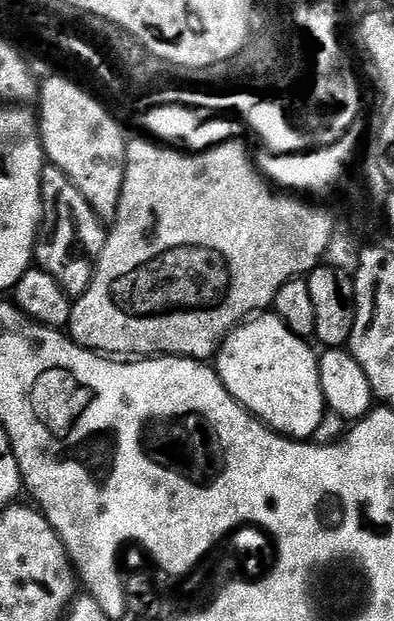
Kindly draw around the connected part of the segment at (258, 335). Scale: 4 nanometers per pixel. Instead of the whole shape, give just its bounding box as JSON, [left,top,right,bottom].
[214,314,326,442]

